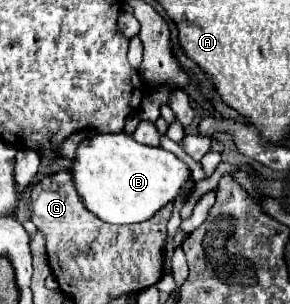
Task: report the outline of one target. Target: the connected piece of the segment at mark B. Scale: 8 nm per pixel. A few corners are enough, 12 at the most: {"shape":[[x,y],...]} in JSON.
{"shape":[[132,134],[84,138],[70,166],[86,208],[136,224],[174,202],[188,166]]}

